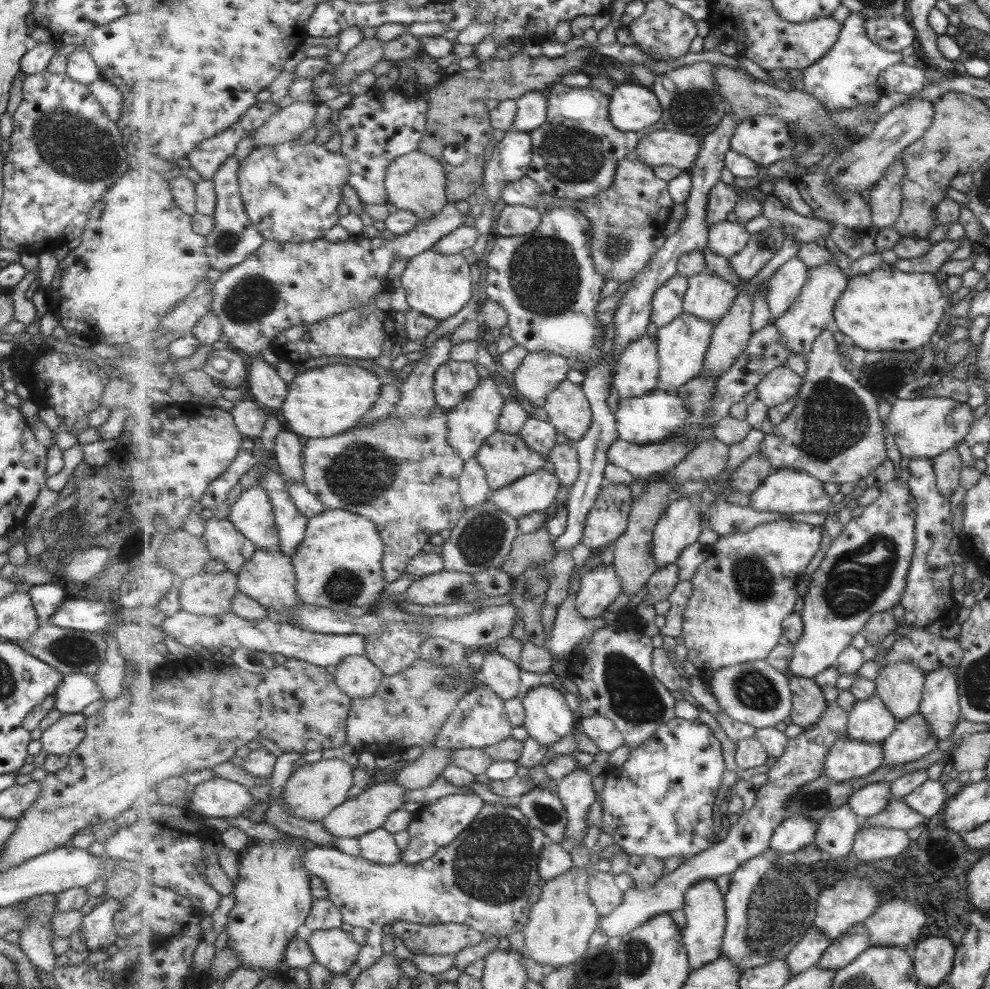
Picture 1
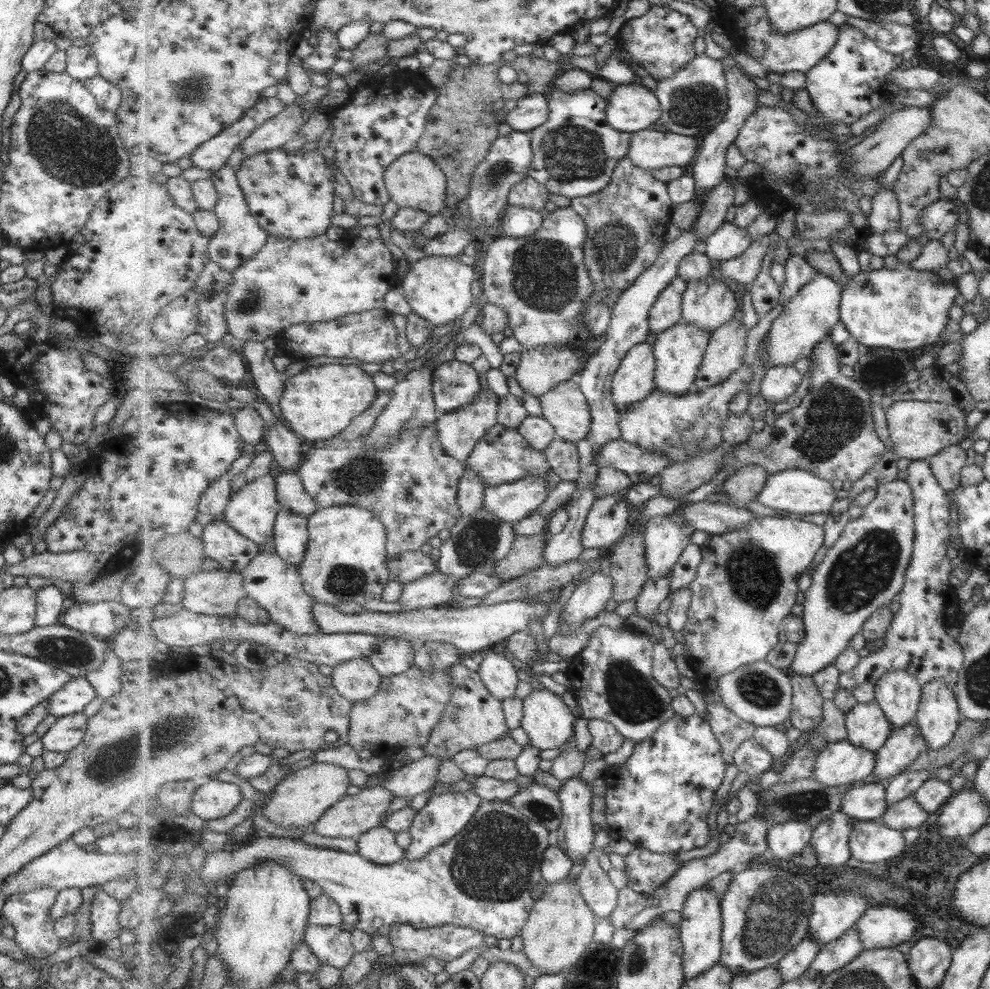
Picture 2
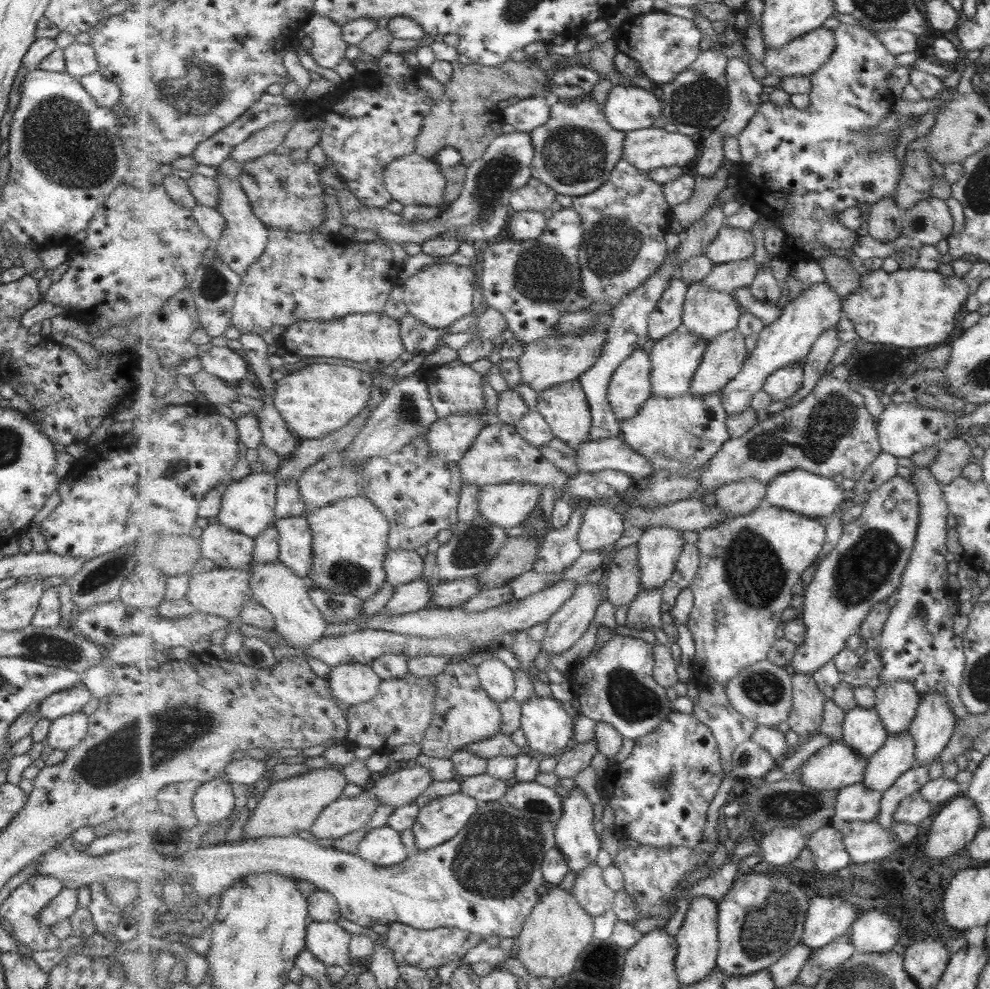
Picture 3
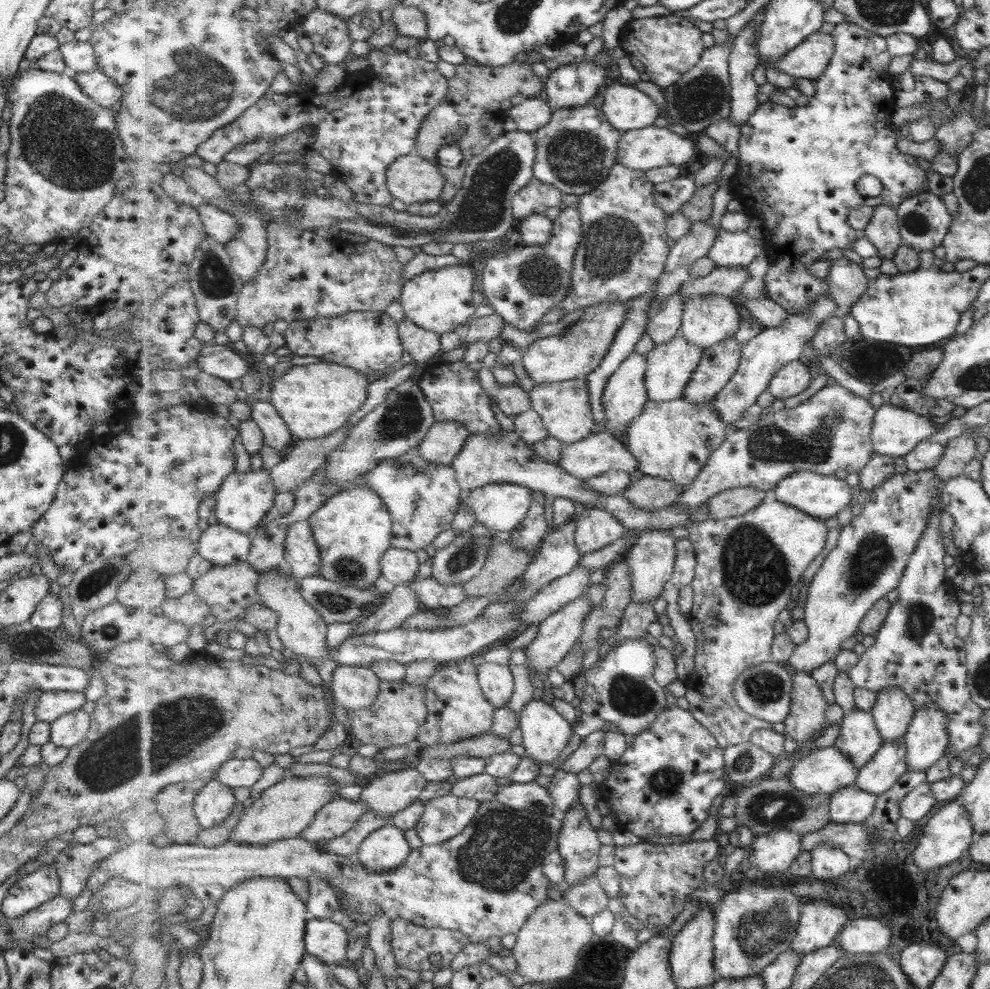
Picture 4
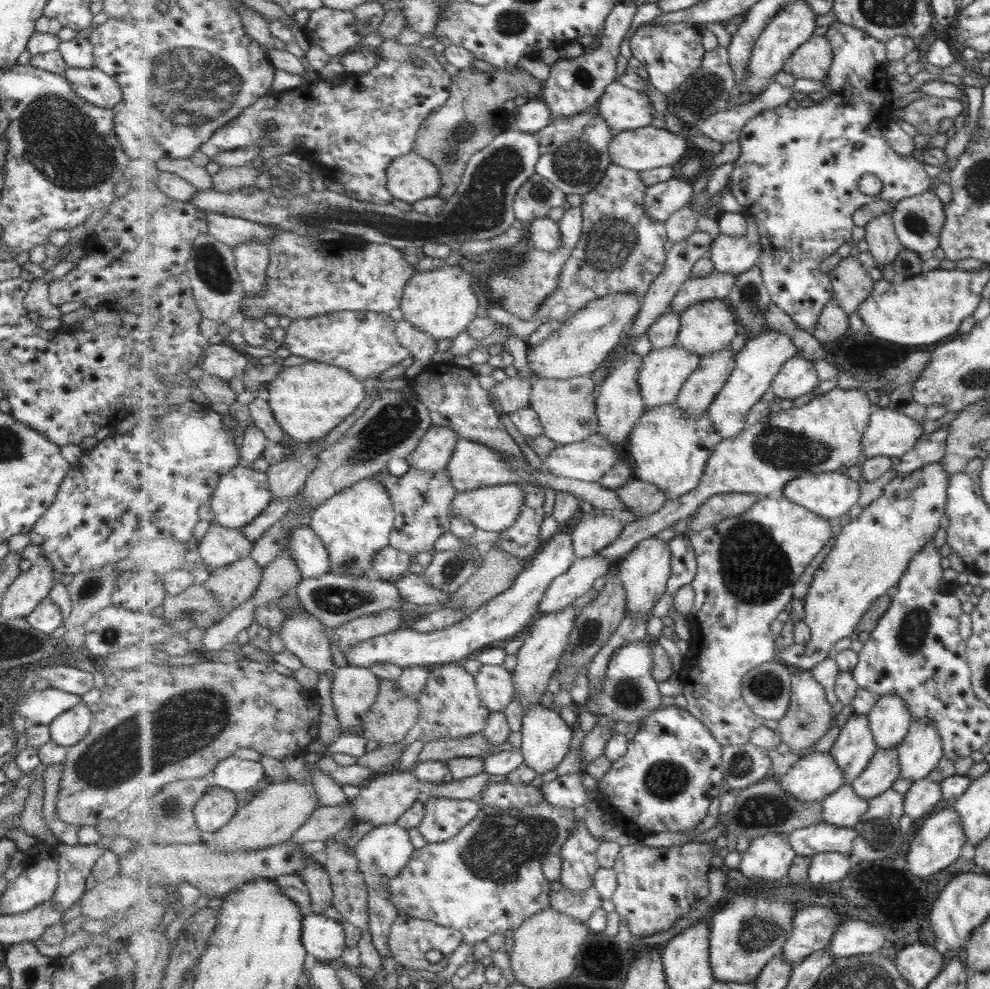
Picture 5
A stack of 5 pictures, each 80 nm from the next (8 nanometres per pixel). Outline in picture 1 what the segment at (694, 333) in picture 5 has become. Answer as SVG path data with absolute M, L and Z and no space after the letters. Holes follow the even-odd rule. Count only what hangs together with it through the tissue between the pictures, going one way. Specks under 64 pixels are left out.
M705 269L688 277L684 310L715 325L734 306L734 300L739 293L731 282L723 280L713 270Z

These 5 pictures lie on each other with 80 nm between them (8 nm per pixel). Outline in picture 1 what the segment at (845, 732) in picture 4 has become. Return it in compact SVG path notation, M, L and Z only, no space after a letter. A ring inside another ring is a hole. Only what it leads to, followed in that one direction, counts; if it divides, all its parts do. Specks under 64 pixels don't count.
M875 694L867 700L858 700L855 708L849 713L848 736L855 740L870 743L881 743L887 740L893 732L895 732L898 720L895 718L894 712Z

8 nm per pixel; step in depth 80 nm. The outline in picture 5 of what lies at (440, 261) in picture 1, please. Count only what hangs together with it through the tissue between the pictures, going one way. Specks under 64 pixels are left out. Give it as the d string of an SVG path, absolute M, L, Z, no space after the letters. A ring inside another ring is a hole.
M444 265L438 269L415 273L414 278L407 283L400 307L407 322L413 324L415 328L427 332L431 338L435 338L437 341L444 339L452 341L461 332L467 332L470 324L479 317L479 300L476 288L472 286L472 276L459 265Z

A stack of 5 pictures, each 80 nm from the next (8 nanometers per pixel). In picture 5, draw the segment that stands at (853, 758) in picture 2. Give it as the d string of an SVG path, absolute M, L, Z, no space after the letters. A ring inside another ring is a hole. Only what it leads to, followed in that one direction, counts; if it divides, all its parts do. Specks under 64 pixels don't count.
M817 751L805 754L791 765L783 776L777 778L783 788L800 801L823 802L830 794L833 794L836 790L839 790L840 786L844 785L846 774L830 752Z

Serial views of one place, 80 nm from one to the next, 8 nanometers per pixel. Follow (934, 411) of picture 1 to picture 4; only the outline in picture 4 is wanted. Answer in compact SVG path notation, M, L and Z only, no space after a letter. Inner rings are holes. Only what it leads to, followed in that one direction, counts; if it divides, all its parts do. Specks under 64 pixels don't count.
M892 403L882 405L875 415L872 431L876 453L894 457L907 456L919 443L931 438L931 435L936 432L931 417L899 408Z

